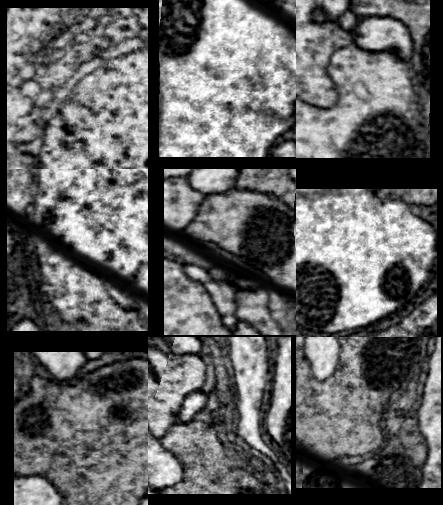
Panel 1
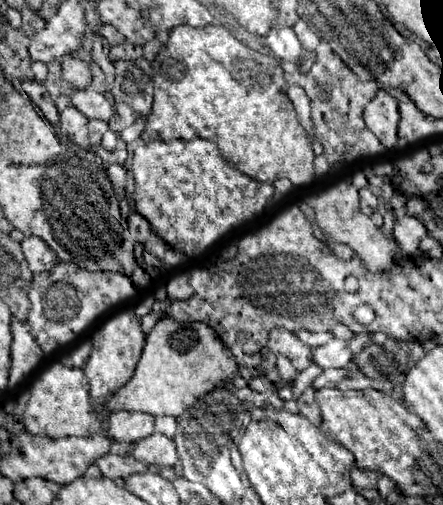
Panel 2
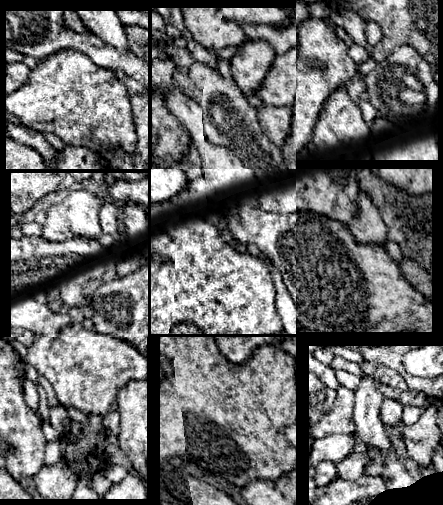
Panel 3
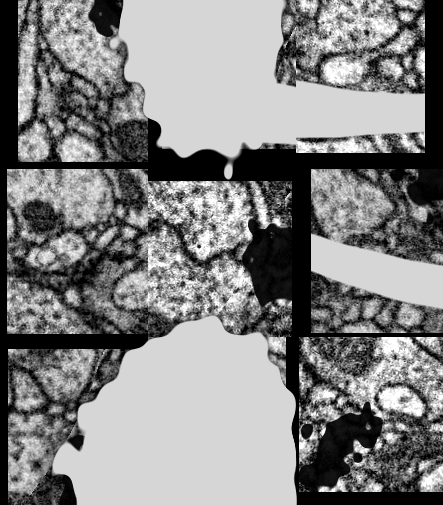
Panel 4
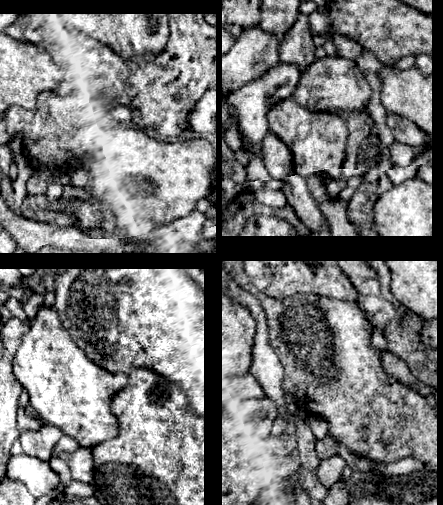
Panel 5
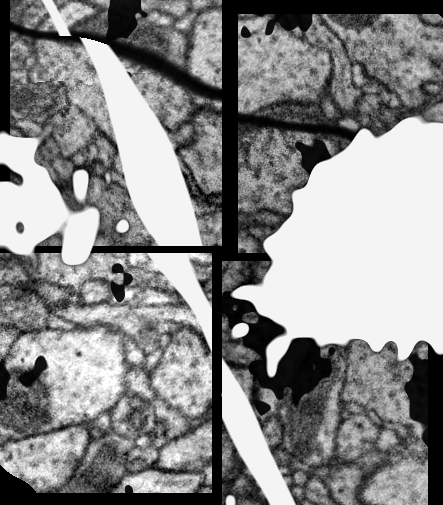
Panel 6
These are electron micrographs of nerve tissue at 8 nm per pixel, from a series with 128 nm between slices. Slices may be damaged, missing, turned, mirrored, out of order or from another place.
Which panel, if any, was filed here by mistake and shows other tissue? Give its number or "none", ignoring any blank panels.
1

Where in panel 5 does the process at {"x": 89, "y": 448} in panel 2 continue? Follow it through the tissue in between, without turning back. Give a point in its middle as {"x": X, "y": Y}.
{"x": 249, "y": 106}

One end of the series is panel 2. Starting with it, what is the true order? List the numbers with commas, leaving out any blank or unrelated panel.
2, 3, 4, 5, 6

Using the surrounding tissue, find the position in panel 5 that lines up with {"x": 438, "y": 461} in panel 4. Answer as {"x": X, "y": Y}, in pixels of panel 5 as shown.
{"x": 406, "y": 499}

